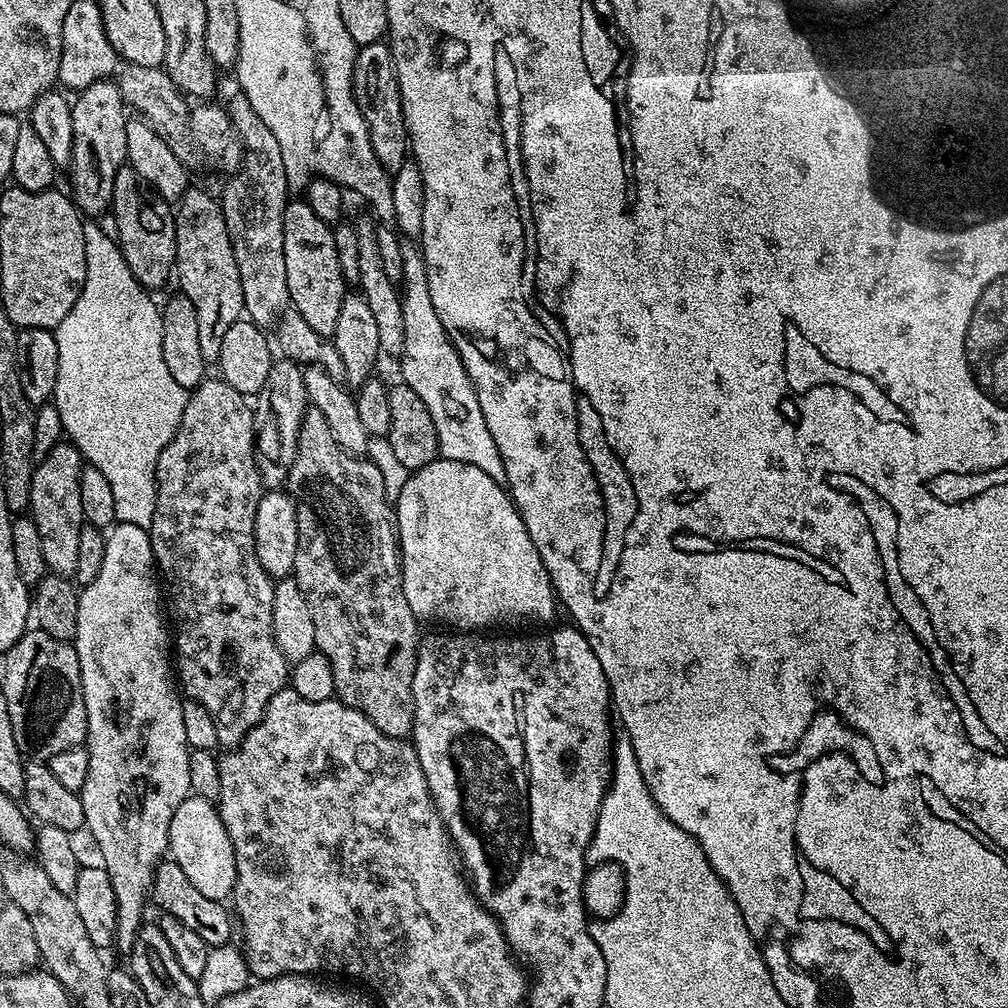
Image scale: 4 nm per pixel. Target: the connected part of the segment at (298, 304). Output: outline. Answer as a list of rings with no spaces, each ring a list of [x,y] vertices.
[[[289,199],[284,211],[284,253],[286,254],[286,286],[291,307],[315,332],[325,338],[334,334],[334,326],[338,326],[338,314],[342,310],[342,298],[346,291],[346,281],[342,274],[342,266],[338,262],[338,246],[334,242],[333,225],[327,224],[314,210],[310,210],[307,199]]]

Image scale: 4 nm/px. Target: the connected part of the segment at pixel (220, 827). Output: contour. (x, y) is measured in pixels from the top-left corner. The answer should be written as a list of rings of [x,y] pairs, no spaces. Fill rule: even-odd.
[[[190,794],[175,808],[170,822],[168,849],[171,859],[206,898],[222,902],[231,895],[237,876],[233,843],[213,801]]]

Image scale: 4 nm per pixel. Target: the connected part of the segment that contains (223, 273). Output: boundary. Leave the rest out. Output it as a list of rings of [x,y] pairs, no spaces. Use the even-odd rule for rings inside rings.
[[[196,186],[189,187],[174,208],[176,218],[175,279],[180,279],[179,291],[194,302],[198,314],[198,343],[205,365],[217,363],[222,354],[222,337],[235,320],[245,315],[242,278],[234,258],[234,246],[226,230],[226,218],[215,195]]]

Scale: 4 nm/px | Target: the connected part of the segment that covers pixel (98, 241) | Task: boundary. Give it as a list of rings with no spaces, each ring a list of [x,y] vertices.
[[[88,222],[84,225],[84,241],[86,242],[86,282],[82,286],[82,294],[78,294],[78,302],[70,306],[70,314],[62,318],[62,322],[56,329],[56,341],[58,342],[58,382],[54,386],[52,400],[55,403],[58,414],[62,418],[64,436],[80,451],[87,463],[92,464],[110,481],[114,493],[114,514],[121,524],[133,524],[139,528],[151,529],[154,518],[154,506],[156,505],[156,467],[162,450],[174,438],[174,434],[180,428],[182,414],[186,410],[189,389],[178,386],[174,382],[170,369],[166,366],[166,358],[162,358],[162,311],[159,303],[151,300],[149,293],[136,281],[134,274],[130,274],[130,266],[126,266],[126,258],[122,254],[120,245],[113,233],[104,228],[99,228],[99,223]]]

